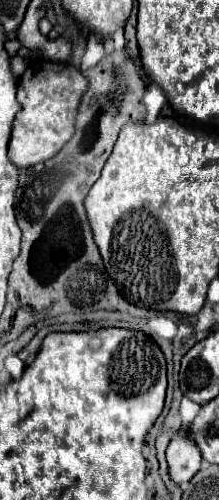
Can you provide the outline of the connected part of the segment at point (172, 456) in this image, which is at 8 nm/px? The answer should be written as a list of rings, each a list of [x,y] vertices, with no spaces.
[[[179,432],[167,446],[167,462],[169,462],[169,476],[173,482],[183,484],[193,478],[193,474],[201,468],[201,454],[199,446],[191,440],[191,436]]]

